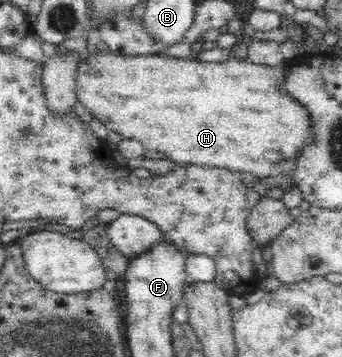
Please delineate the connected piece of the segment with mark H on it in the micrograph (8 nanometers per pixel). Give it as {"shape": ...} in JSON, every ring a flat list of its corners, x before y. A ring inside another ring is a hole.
{"shape":[[98,51,89,53,89,58,83,60,79,56,77,62,77,74,75,74,75,81,77,81,77,101,89,110,92,117,103,123,109,132,119,132,123,139,133,139,141,142,143,147,147,150,156,150,161,152,165,159,171,160,175,164,193,164,199,167,209,168,223,168,235,173,250,173,261,179,267,177,276,177,284,175,290,177,296,170,296,163,298,155,302,152,301,148,314,140,314,134,311,134,311,120,309,120,309,112,301,106,295,104,295,99,289,94,281,90,281,80,285,76,285,63,279,63,275,66,269,66,259,63,249,62,242,58,229,58,223,62,201,62,197,58,181,59,177,57,165,57,157,55,139,55,139,56,123,56,115,54,111,51]]}

